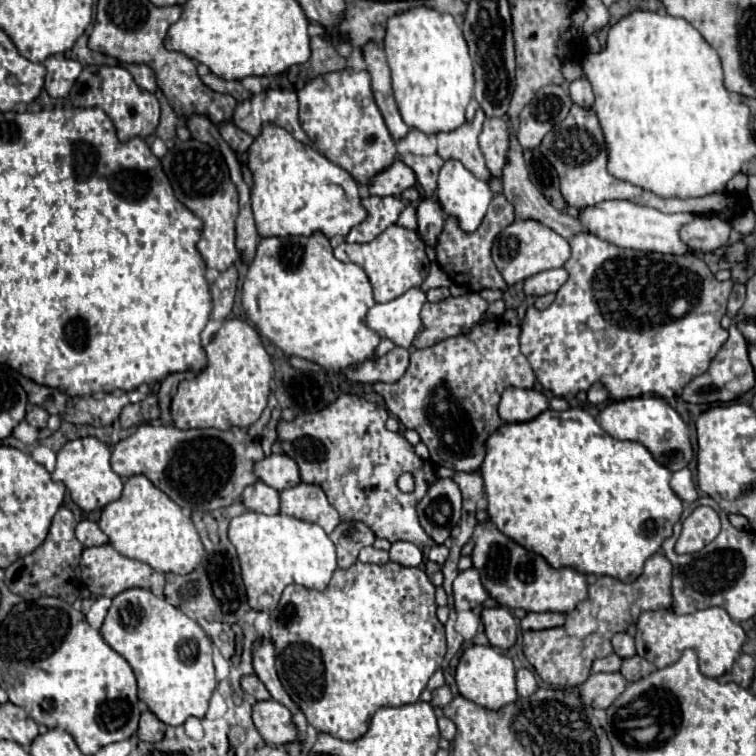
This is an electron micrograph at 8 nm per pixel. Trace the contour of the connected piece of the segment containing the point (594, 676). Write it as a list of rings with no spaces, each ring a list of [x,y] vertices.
[[[591,673],[589,679],[579,687],[581,701],[595,709],[607,709],[627,687],[621,673]]]

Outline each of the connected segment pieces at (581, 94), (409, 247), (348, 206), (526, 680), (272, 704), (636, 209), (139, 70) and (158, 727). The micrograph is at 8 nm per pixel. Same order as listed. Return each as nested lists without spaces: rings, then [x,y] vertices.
[[[585,77],[571,81],[569,91],[571,91],[573,103],[577,103],[581,107],[591,107],[593,105],[593,89],[591,89],[591,83]]]
[[[401,225],[387,227],[379,237],[375,237],[373,241],[363,243],[363,245],[361,243],[341,243],[335,249],[335,257],[345,263],[355,263],[367,273],[367,277],[373,285],[377,303],[387,303],[387,301],[403,295],[411,287],[421,287],[421,283],[425,281],[425,277],[429,273],[429,259],[425,255],[423,241],[417,237],[415,231],[405,229]]]
[[[265,125],[247,155],[255,181],[251,207],[261,237],[309,237],[317,231],[329,239],[335,235],[345,237],[367,217],[355,179],[313,147],[297,141],[283,127]]]
[[[529,669],[517,671],[517,693],[519,697],[531,697],[531,693],[537,691],[537,679]]]
[[[259,701],[253,707],[253,723],[265,743],[287,745],[299,739],[297,725],[293,723],[291,711],[277,701]]]
[[[603,201],[599,205],[587,207],[579,215],[579,219],[589,233],[623,249],[639,249],[647,253],[671,253],[671,255],[697,255],[695,249],[687,249],[687,245],[683,245],[679,237],[679,229],[687,225],[687,221],[693,221],[691,213],[667,215],[651,207],[635,205],[631,201]]]
[[[125,65],[129,71],[131,71],[131,75],[135,77],[135,83],[139,85],[139,87],[143,87],[143,89],[147,89],[147,91],[151,91],[151,93],[155,93],[157,91],[157,81],[155,81],[155,73],[151,71],[151,67],[149,65]]]
[[[143,711],[141,713],[141,723],[139,723],[137,737],[141,741],[155,743],[155,741],[161,741],[165,737],[165,729],[167,729],[167,725],[161,723],[151,711]]]

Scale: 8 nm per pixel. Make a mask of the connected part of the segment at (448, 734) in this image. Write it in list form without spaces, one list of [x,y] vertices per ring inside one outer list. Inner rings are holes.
[[[441,717],[439,719],[439,731],[441,731],[441,737],[451,741],[455,737],[455,723],[449,717]]]

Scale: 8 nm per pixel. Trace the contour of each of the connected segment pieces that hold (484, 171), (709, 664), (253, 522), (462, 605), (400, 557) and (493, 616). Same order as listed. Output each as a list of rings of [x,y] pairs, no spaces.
[[[477,109],[473,121],[465,121],[461,127],[455,131],[445,131],[437,135],[437,153],[447,161],[447,159],[457,159],[461,161],[475,177],[487,181],[489,179],[489,169],[485,167],[485,157],[479,149],[479,133],[483,131],[483,121],[485,113],[483,109]]]
[[[709,607],[703,611],[695,611],[689,615],[677,615],[671,609],[645,611],[637,621],[637,655],[651,661],[655,667],[667,667],[675,663],[685,649],[693,649],[699,657],[701,673],[707,677],[721,677],[731,671],[735,659],[741,653],[741,645],[745,643],[743,627],[729,617],[723,607]]]
[[[245,511],[229,523],[229,539],[237,547],[249,605],[257,611],[273,611],[291,579],[307,589],[325,589],[337,569],[335,545],[323,527],[291,515]]]
[[[475,567],[461,571],[457,575],[457,579],[453,581],[453,597],[455,597],[455,609],[457,611],[475,609],[489,597],[487,589],[481,583],[479,571]]]
[[[409,541],[393,543],[389,549],[389,555],[391,555],[391,561],[405,565],[405,567],[419,567],[423,563],[421,549]]]
[[[489,607],[481,611],[481,619],[485,625],[485,635],[489,637],[493,647],[509,649],[517,639],[517,621],[515,617],[503,607]]]

